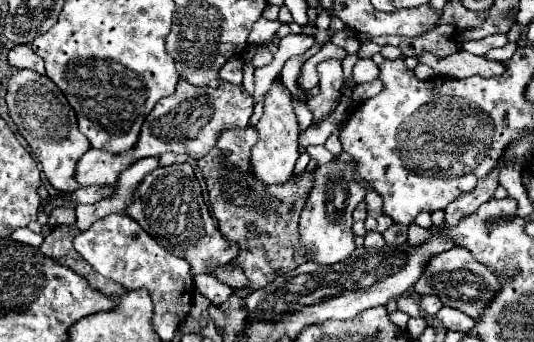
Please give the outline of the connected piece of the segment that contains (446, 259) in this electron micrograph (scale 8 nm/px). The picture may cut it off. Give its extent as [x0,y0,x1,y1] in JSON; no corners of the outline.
[414,248,500,320]

